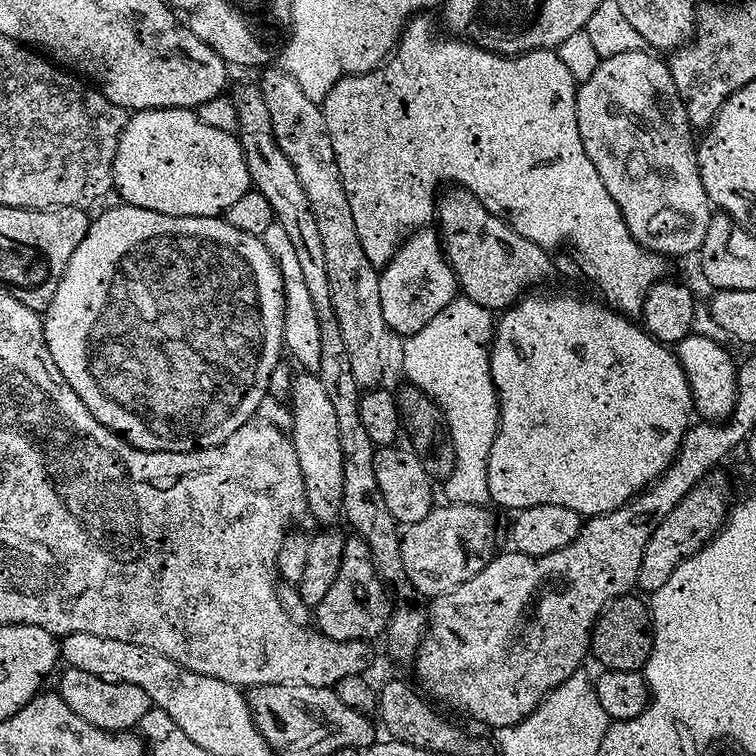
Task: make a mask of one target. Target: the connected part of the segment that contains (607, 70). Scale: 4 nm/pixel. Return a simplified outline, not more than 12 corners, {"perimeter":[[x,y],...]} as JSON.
{"perimeter":[[603,57],[582,146],[630,234],[699,253],[714,208],[667,63]]}

